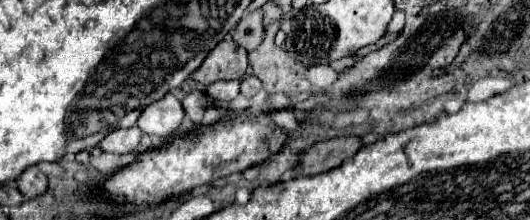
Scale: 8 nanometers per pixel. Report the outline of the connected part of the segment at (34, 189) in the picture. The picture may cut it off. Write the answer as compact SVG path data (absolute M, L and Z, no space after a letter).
M30 167L30 171L24 171L18 179L18 189L26 199L34 199L46 193L48 189L48 177L38 169L38 167Z

